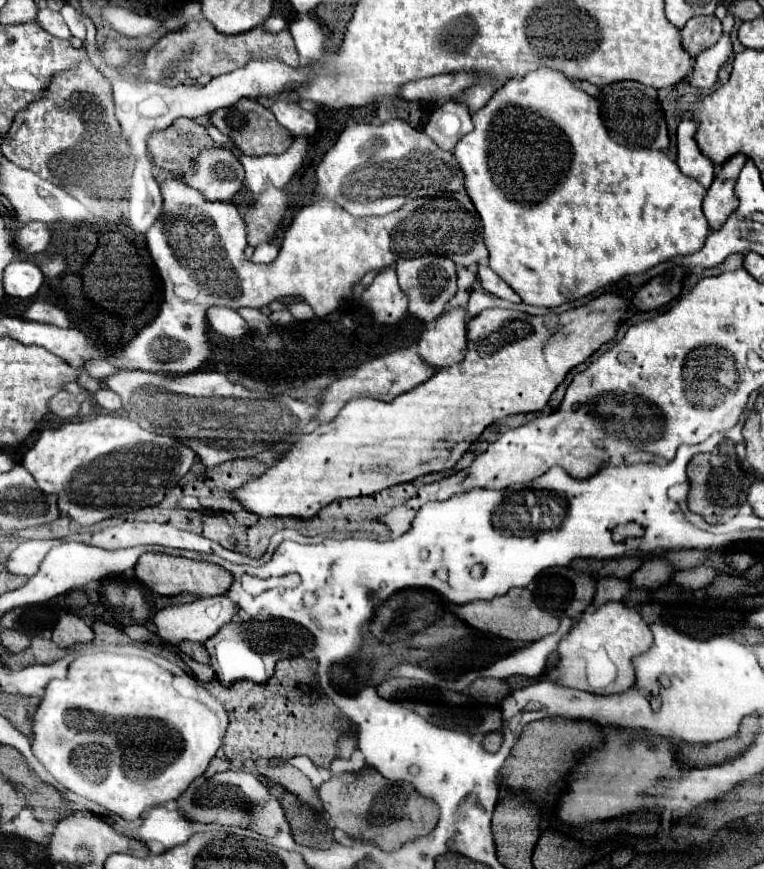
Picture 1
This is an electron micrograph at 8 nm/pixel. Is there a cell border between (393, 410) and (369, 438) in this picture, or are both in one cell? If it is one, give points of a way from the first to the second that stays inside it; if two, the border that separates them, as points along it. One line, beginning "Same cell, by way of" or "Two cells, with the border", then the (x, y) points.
Same cell, by way of (385, 426)

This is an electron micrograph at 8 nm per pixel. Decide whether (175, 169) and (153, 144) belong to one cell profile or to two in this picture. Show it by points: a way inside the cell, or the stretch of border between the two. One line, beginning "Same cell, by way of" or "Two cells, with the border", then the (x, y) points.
Same cell, by way of (179, 165)

